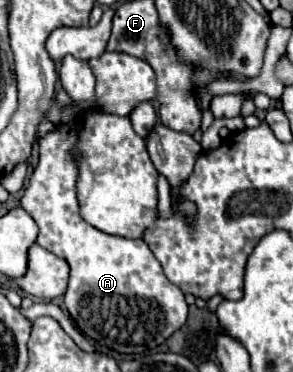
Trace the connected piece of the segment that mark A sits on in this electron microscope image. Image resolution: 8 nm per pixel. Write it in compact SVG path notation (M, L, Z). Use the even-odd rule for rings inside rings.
M76 122L56 126L56 130L38 138L38 146L40 146L38 164L30 174L30 182L24 188L20 206L36 220L40 228L36 242L42 248L64 258L70 266L70 280L68 280L68 290L64 294L64 304L70 316L74 318L78 330L88 338L96 340L100 346L110 348L114 352L142 354L160 346L170 334L174 334L186 322L188 304L184 300L184 292L164 276L160 262L156 260L156 256L142 238L128 240L122 236L112 236L100 232L98 228L82 220L80 202L76 196L76 182L80 172L78 162L82 160L82 154L78 150L78 138L80 138L80 130Z

